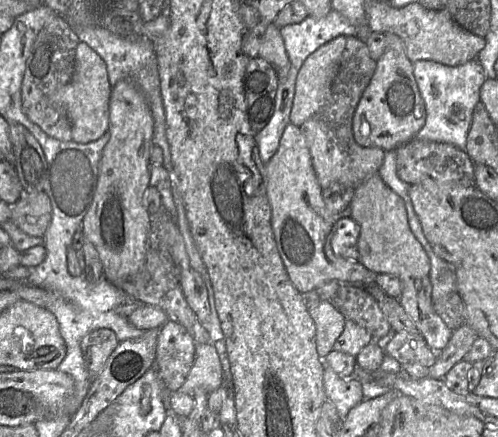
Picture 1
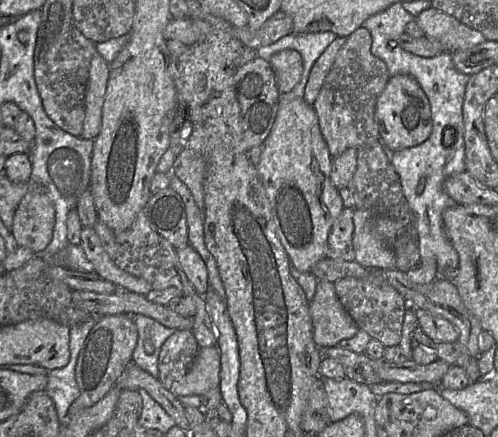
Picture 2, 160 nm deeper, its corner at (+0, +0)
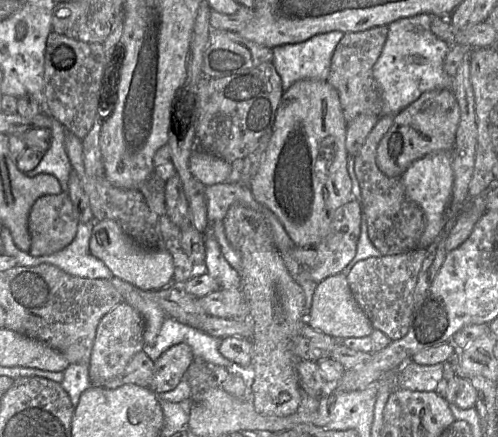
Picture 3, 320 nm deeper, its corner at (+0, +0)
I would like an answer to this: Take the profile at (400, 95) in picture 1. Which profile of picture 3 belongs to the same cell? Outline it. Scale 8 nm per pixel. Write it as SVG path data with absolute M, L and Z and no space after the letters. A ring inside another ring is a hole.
M451 88L436 89L422 94L403 110L394 115L394 120L377 147L376 164L388 177L401 177L406 169L417 159L436 152L451 152L460 121L460 109Z

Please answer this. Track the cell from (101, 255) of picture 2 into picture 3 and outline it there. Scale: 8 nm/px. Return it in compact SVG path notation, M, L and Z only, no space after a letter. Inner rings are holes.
M114 220L95 221L89 250L94 257L107 266L114 277L141 290L154 291L172 284L174 263L171 254L165 250L147 249L140 246Z

